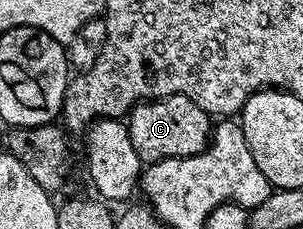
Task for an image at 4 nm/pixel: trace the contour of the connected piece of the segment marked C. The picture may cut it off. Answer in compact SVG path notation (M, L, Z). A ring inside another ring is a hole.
M165 96L134 105L128 113L126 129L143 165L155 164L168 158L203 152L212 139L212 117L187 96Z

